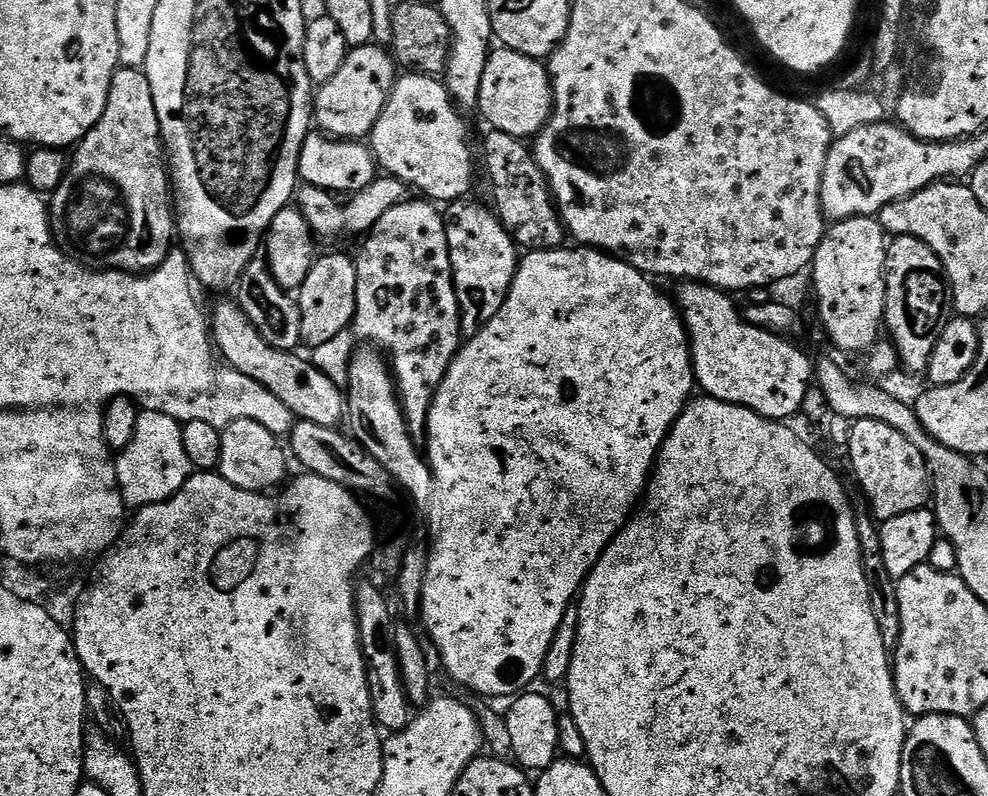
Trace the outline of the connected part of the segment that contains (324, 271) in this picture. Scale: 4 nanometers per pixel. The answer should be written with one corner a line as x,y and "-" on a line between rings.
332,252
329,256
317,255
312,263
306,282
298,290
298,301
301,308
301,338
309,349
322,346
322,342
330,342
330,338
338,338
338,334
349,331
356,313
356,261
350,255

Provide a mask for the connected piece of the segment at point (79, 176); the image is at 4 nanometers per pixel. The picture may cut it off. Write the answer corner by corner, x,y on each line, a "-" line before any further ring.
123,66
117,68
114,78
110,82
110,94
106,98
106,110
102,110
102,118
98,118
98,122
84,135
84,139
75,145
70,156
68,172
62,178
59,186
56,187
55,192
51,193
50,219
55,243
59,244
61,249
83,258
89,265
100,270
130,272
133,274
152,272
159,264
163,264
166,257
173,252
172,236
174,240
178,232
178,224
174,219
174,204
170,199
170,172
166,167
166,149
160,134
158,110
154,106
154,90
150,90
148,75
144,73
143,68
125,68

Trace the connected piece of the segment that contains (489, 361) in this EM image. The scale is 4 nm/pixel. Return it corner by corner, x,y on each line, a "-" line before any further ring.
565,246
555,248
549,252
528,252
519,261
516,269
516,277
506,294
506,302
490,322
479,332
477,336
471,337
456,353
452,364
446,370
446,378
442,378
442,386
438,386
434,402
430,406
428,415
428,427
426,429
426,441
428,440
428,452
426,448
426,459
432,473
436,475
436,482
440,488
446,490
446,519
440,524
435,538
431,541
428,553
428,570
425,574
424,589
421,592
419,619
424,619
424,628
428,631
428,636
432,639
432,644
436,647
436,652
440,655
440,660
444,663
444,668
448,671
448,676
456,684
461,684
464,688
469,688
472,692
477,692
480,696
508,696
515,697
525,690
531,689
532,684
537,679
541,679
546,662
547,650
554,640
555,631
558,630
559,623
562,622
563,615
570,611
582,585
588,578
588,573
592,567
600,560
600,555
606,550
606,546
615,537
616,533
628,523
630,517
637,511
642,497
645,495
650,473
653,471
657,456
660,455
660,448
664,445
664,439
668,437
668,431
674,426
677,418
684,413
685,408
690,403
690,397
694,392
694,373
692,370
692,349
688,343
688,329
684,326
681,313
677,305
672,304
655,288
653,281
644,273
639,272
634,266
630,266
625,260
619,260
617,256
609,256
608,253
599,251
587,246

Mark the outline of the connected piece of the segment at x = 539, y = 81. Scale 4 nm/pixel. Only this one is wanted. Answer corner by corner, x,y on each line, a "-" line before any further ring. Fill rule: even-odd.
503,46
489,51
486,70
482,70
478,112
492,123
491,127
497,132
535,138
552,113
552,78
547,67
535,56

